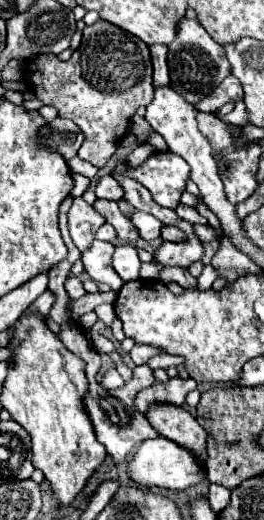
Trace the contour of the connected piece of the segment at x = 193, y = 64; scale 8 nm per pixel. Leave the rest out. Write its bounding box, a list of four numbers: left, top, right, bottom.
[168,17,230,103]

